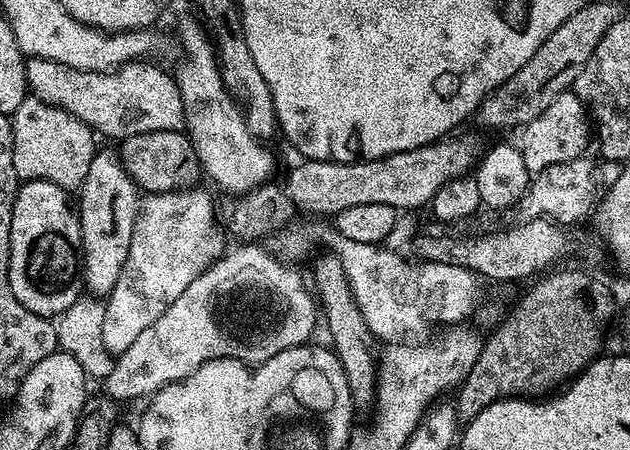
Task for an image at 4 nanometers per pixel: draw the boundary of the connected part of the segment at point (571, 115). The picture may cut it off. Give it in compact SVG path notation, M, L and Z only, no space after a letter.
M566 92L555 96L545 111L539 112L535 120L520 127L521 142L519 149L523 156L523 164L527 164L530 175L538 174L543 168L551 168L551 164L563 164L567 160L575 160L586 153L591 146L591 119L588 110L579 100L579 96Z

